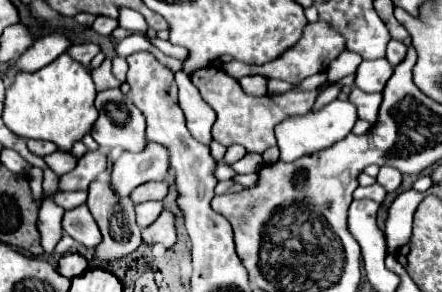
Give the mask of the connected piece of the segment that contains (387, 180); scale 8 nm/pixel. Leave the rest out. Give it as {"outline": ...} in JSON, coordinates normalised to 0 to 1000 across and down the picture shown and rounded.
{"outline":[[[869,565],[860,572],[851,620],[876,654],[894,654],[910,623],[910,592],[896,575]]]}

